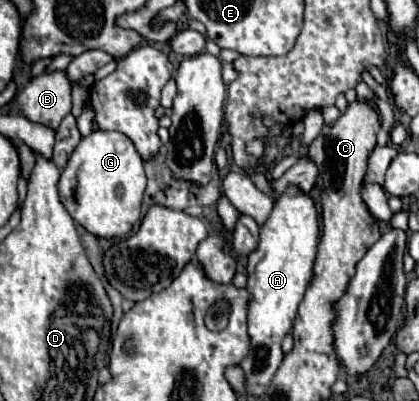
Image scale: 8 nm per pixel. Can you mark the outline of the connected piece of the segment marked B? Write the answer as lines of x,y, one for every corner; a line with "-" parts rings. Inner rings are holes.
49,71
49,73
41,73
37,77
33,77
27,87
19,93
19,107
23,111
23,115
35,123
47,125
57,129
61,119
71,113
71,79
67,77
65,71

